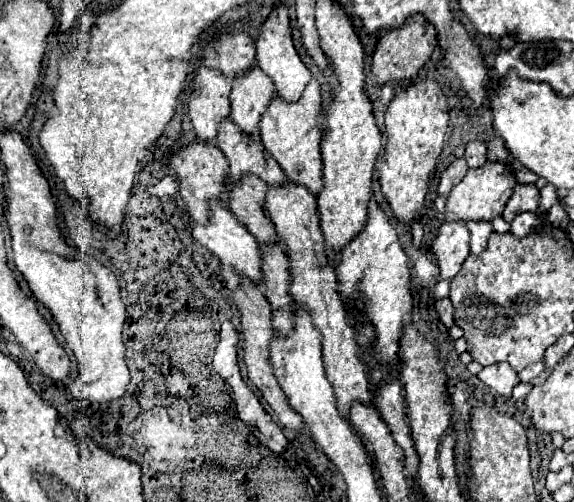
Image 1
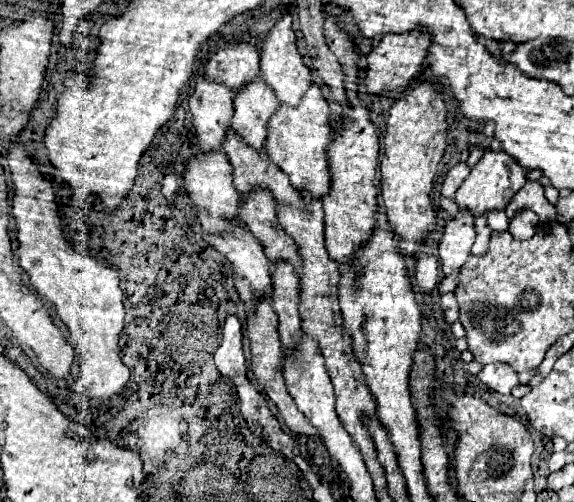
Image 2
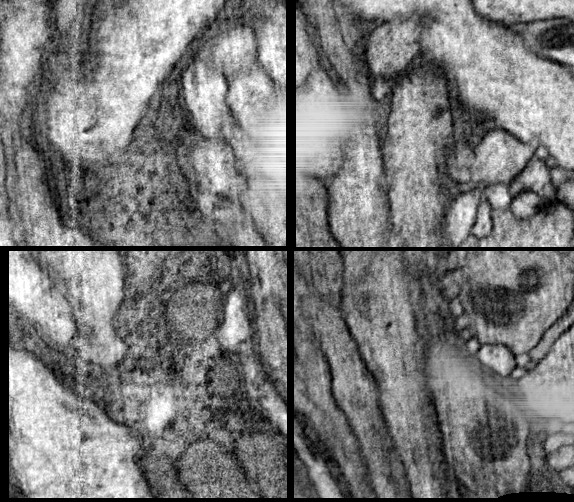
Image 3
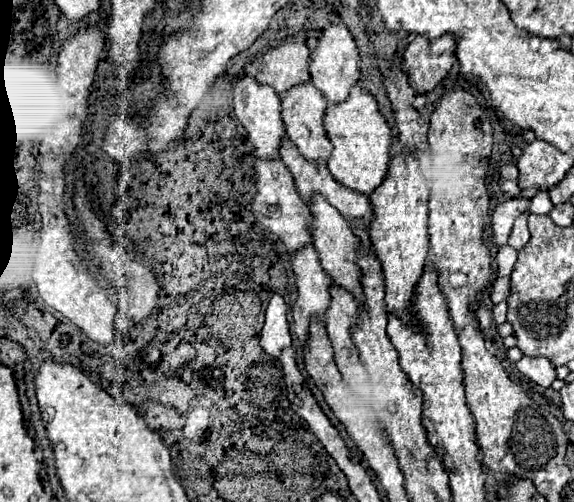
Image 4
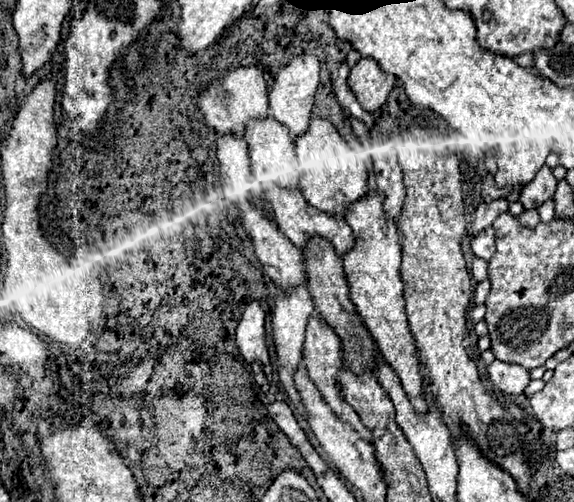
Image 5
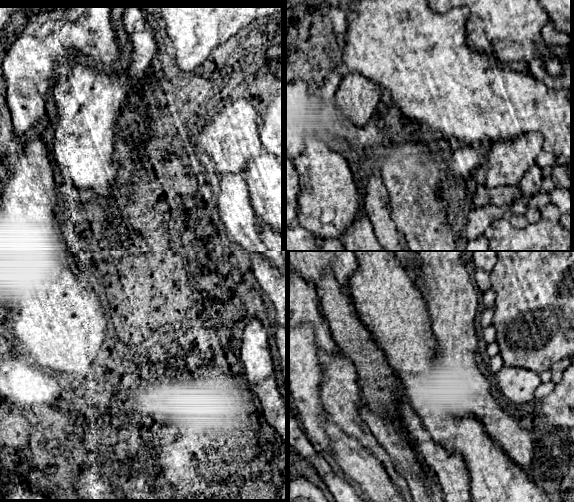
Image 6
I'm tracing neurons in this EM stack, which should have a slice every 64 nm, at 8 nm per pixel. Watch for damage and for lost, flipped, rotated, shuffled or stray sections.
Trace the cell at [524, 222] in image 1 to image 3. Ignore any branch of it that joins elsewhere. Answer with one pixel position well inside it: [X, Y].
[526, 204]

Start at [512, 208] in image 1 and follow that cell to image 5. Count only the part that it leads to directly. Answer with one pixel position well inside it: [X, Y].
[541, 190]

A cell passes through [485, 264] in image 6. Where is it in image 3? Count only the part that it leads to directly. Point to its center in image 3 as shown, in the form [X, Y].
[483, 228]

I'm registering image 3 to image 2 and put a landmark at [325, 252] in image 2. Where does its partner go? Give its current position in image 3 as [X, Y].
[327, 230]

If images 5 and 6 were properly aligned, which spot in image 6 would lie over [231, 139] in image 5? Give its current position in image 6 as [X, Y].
[223, 169]

